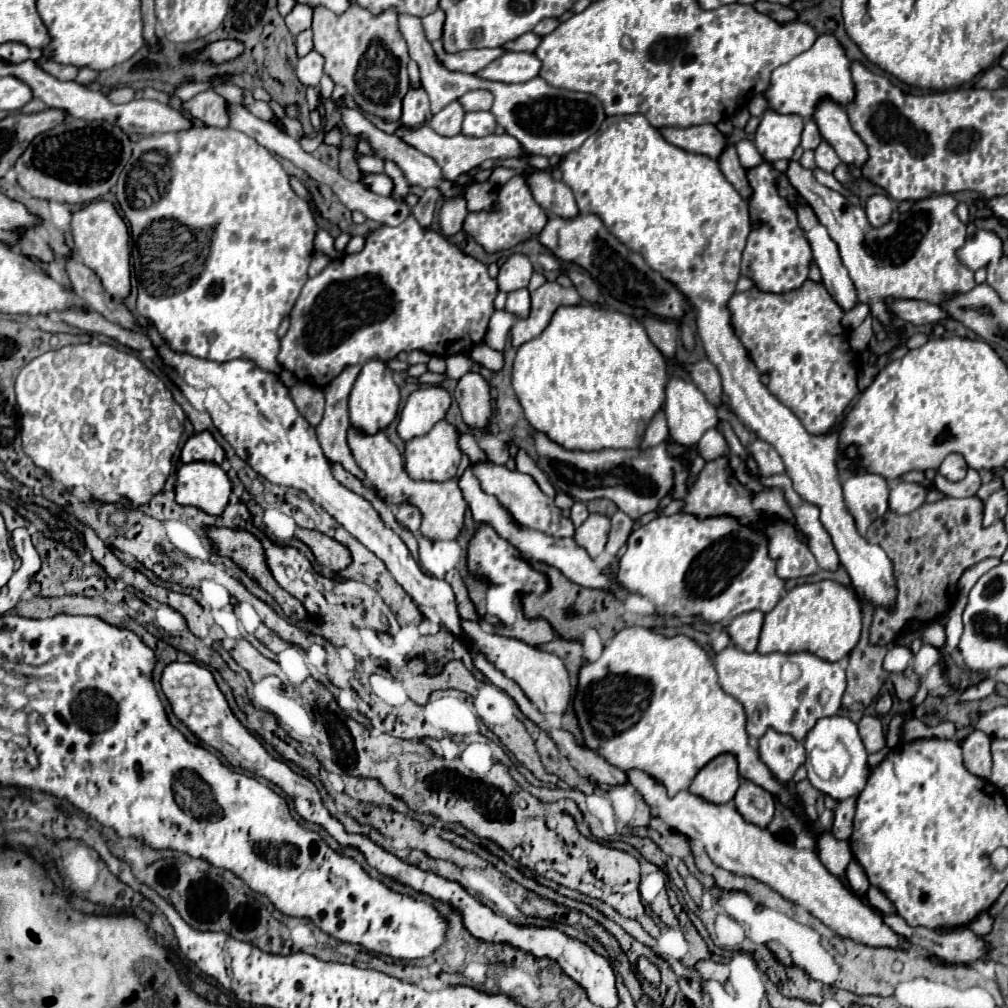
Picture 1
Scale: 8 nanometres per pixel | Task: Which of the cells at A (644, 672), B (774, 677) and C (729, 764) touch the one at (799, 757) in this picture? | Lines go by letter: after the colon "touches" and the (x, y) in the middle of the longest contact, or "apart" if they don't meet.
A: touches (768, 768)
B: touches (780, 732)
C: apart

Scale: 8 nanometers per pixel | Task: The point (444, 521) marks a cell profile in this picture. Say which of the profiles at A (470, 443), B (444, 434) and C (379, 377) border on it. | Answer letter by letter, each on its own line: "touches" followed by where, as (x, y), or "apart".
A: apart
B: touches (419, 479)
C: touches (365, 434)

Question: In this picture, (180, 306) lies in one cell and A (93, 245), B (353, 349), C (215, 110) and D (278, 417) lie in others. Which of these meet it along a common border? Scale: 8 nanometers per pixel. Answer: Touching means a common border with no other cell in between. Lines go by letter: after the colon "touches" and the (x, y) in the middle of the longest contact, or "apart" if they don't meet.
A: touches (129, 234)
B: touches (298, 296)
C: touches (211, 125)
D: touches (209, 360)

